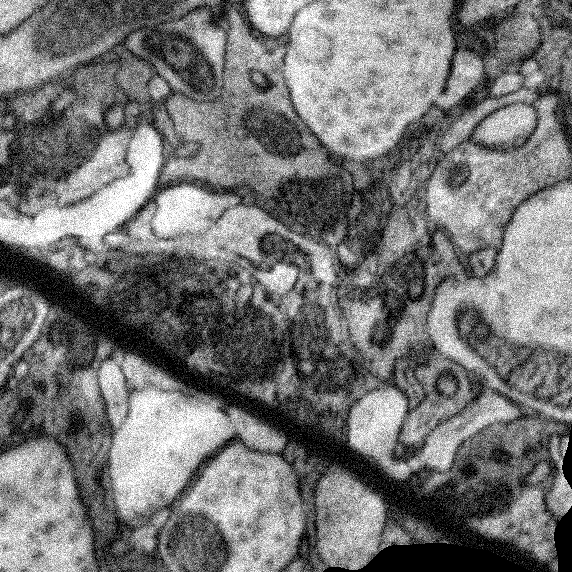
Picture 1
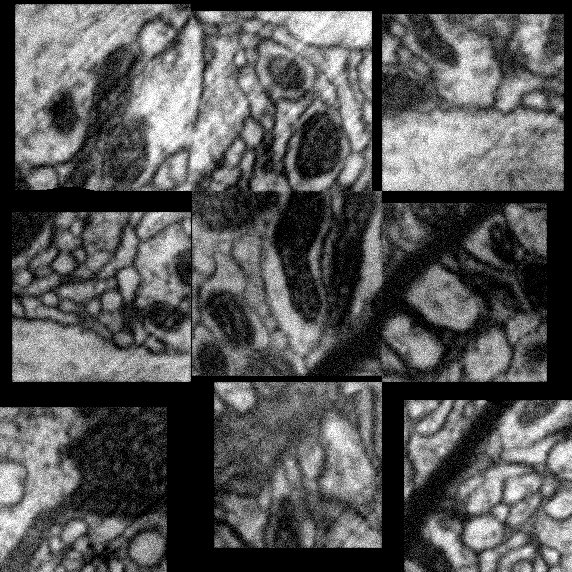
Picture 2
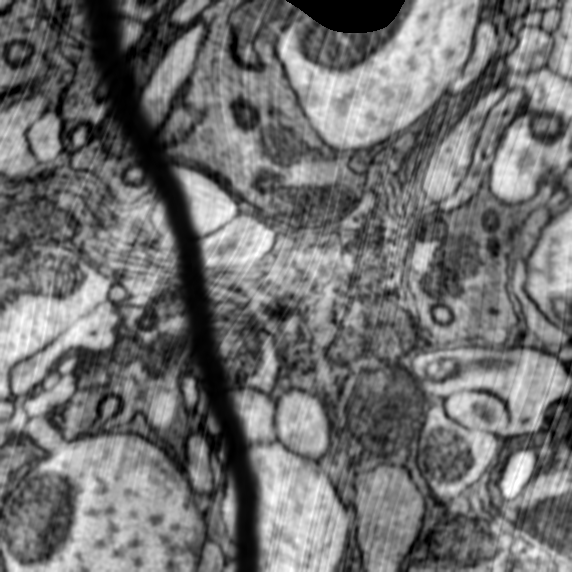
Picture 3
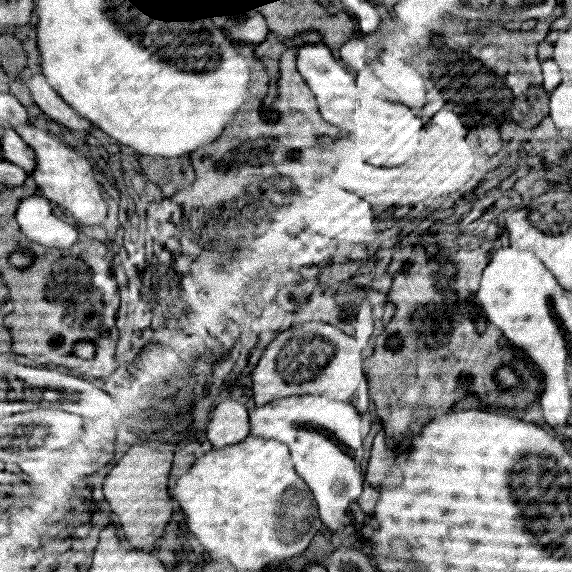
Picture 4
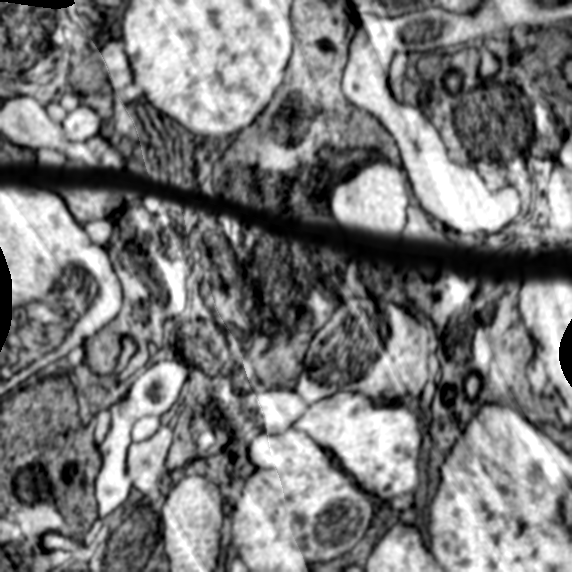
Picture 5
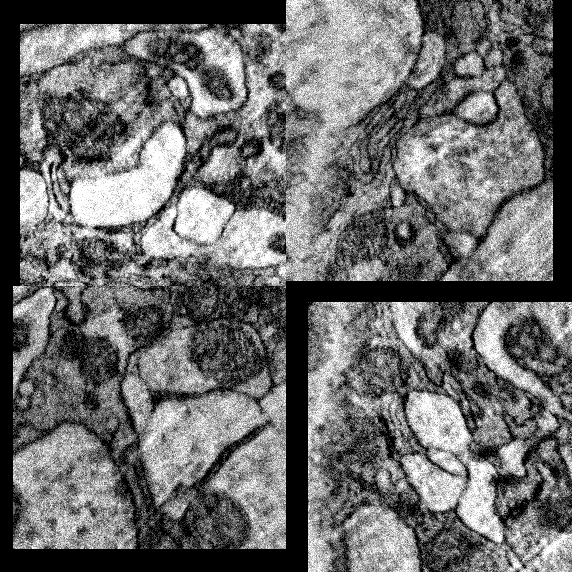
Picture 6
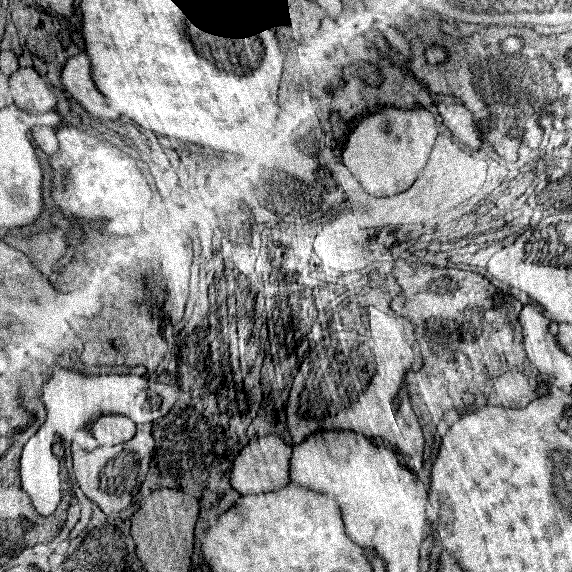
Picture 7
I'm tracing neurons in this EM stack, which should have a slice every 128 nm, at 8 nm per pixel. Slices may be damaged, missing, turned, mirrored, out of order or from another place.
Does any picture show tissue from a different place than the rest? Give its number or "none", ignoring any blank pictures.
2

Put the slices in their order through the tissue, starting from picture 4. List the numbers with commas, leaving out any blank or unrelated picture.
4, 3, 7, 5, 6, 1

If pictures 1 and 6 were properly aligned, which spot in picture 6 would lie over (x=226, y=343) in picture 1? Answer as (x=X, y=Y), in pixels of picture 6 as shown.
(x=270, y=297)

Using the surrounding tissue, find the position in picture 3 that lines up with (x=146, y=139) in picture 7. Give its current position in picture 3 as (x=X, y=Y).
(x=419, y=128)

